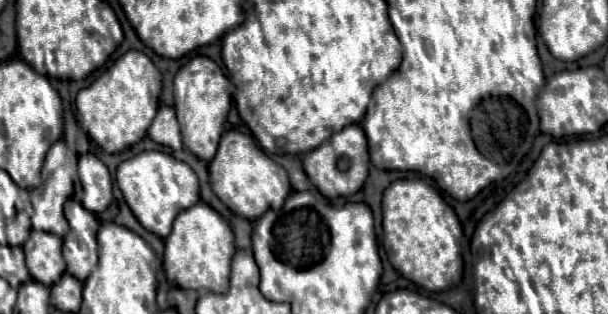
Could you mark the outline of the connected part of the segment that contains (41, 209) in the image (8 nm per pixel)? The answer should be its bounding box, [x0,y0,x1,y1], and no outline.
[31,140,73,236]

